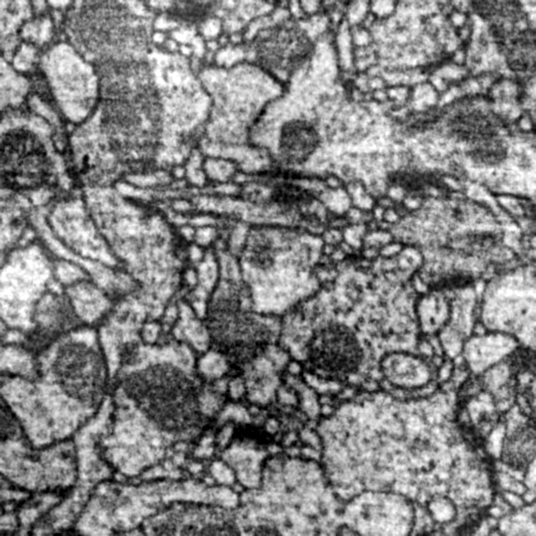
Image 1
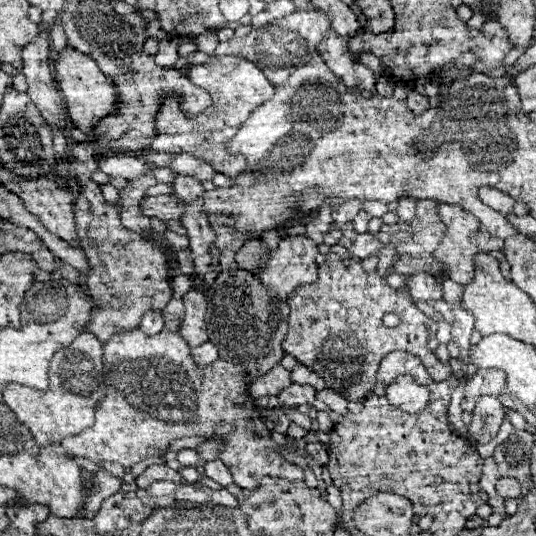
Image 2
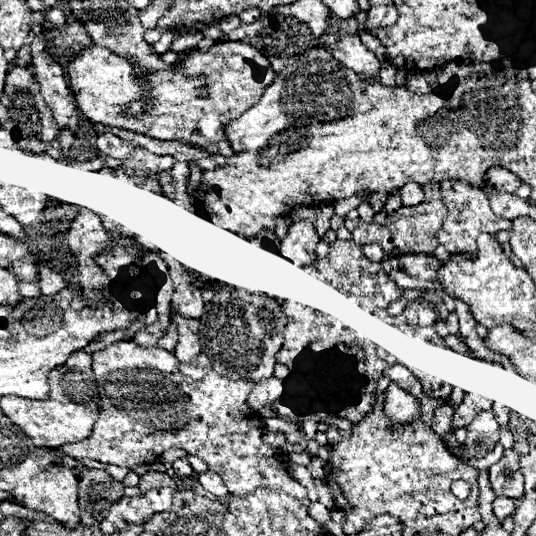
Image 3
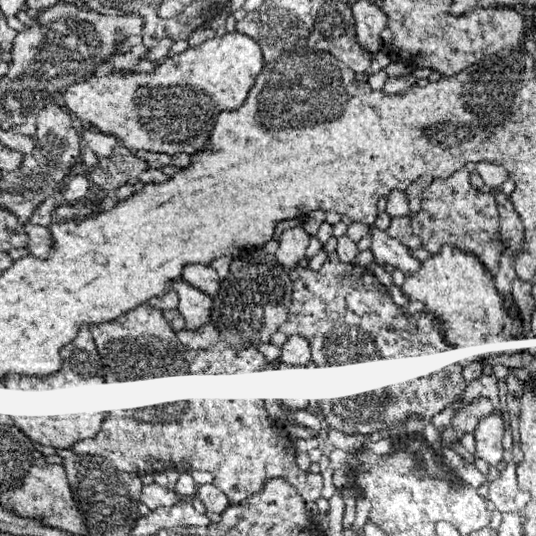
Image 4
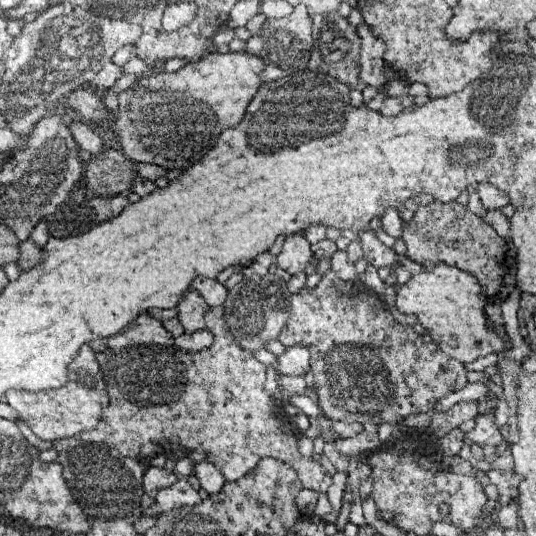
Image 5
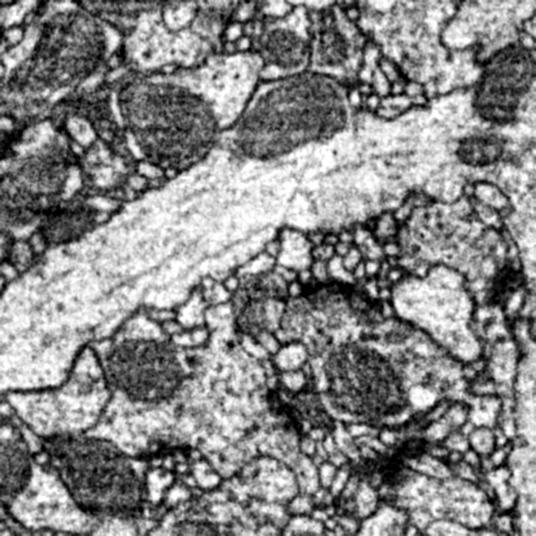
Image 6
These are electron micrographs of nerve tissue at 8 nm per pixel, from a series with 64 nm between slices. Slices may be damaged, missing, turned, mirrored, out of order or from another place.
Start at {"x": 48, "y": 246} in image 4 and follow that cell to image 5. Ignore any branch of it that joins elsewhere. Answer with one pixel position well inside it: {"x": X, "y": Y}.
{"x": 31, "y": 254}

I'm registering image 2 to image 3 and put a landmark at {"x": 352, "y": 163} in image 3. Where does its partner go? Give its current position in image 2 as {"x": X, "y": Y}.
{"x": 346, "y": 180}

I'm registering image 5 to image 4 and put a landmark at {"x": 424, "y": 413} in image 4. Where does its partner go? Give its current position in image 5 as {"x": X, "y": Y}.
{"x": 423, "y": 401}

